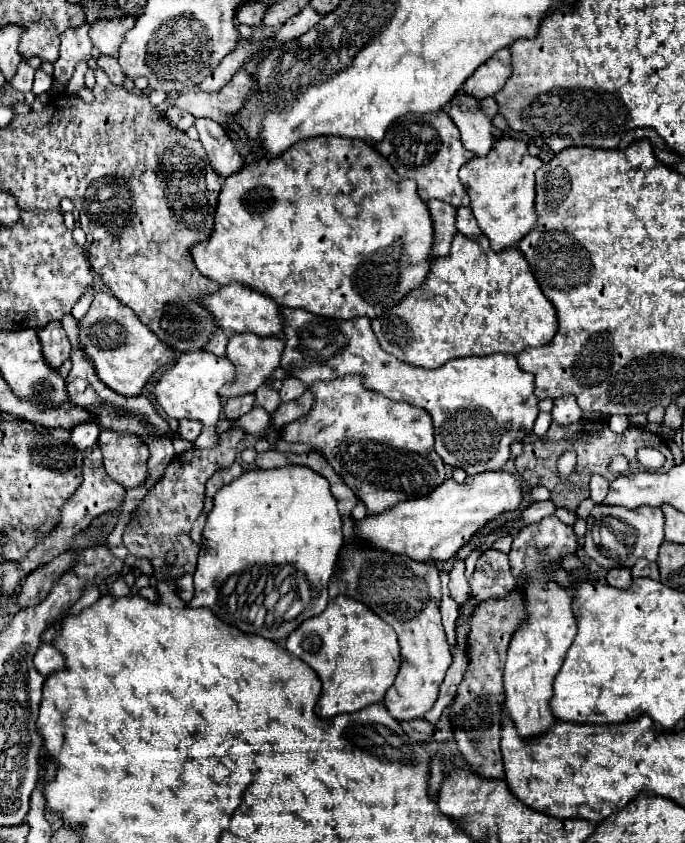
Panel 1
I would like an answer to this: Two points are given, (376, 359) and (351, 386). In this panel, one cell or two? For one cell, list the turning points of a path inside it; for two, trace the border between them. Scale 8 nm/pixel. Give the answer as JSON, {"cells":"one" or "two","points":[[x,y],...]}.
{"cells":"two","points":[[310,388],[317,382],[333,382],[334,379],[352,374],[362,378],[362,385],[367,390],[381,393],[384,397],[394,401],[410,404]]}

